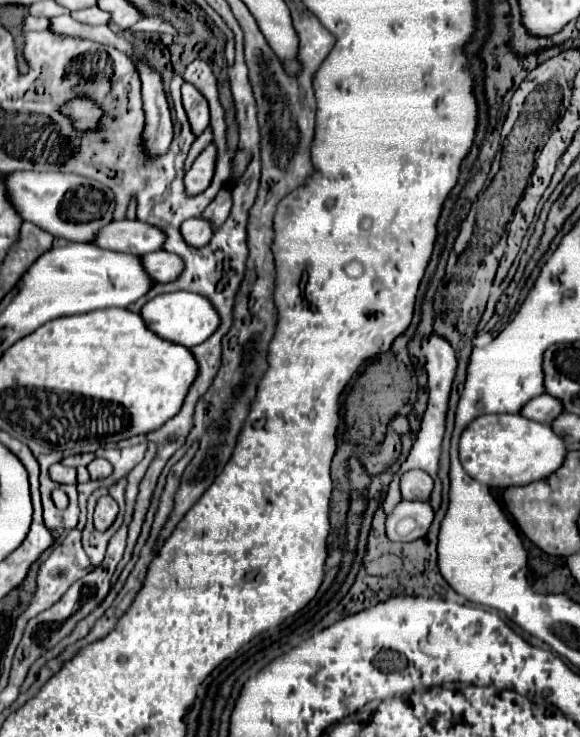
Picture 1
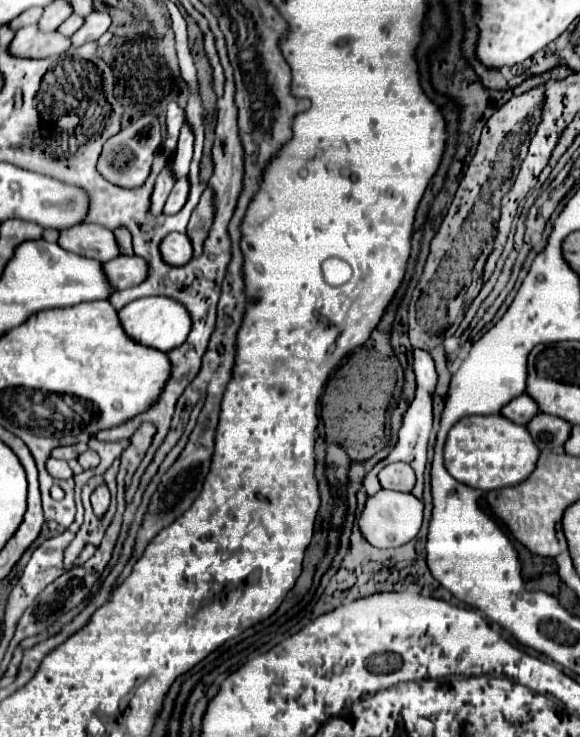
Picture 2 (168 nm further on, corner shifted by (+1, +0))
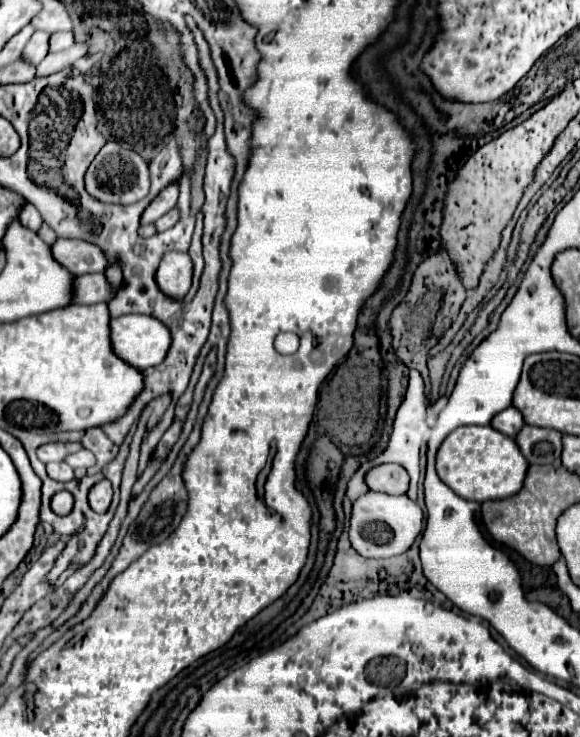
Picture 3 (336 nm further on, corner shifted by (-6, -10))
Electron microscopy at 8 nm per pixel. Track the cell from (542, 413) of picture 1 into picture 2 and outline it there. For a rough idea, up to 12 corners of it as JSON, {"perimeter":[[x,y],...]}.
{"perimeter":[[521,394],[513,398],[501,414],[527,424],[539,412],[535,402]]}

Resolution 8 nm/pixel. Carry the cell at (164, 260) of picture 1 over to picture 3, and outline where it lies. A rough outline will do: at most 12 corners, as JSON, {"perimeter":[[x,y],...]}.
{"perimeter":[[104,274],[78,276],[74,304],[108,304],[118,294]]}

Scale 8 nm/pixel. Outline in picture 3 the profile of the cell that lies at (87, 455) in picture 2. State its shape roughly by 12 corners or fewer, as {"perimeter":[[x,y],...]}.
{"perimeter":[[90,450],[70,454],[66,462],[72,468],[90,468],[96,464]]}

